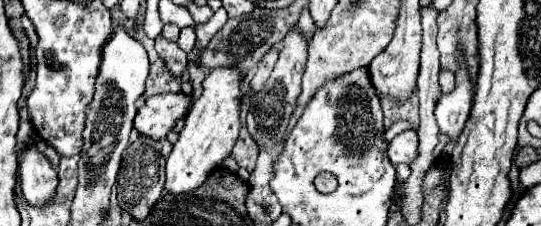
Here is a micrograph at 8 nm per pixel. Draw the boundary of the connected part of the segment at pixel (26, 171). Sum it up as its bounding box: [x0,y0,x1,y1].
[19,145,57,205]

